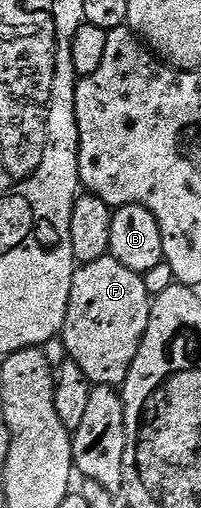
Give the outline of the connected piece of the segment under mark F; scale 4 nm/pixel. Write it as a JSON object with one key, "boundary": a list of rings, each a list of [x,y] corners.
{"boundary":[[[109,254],[96,258],[96,262],[78,264],[72,278],[72,294],[68,298],[68,310],[62,323],[60,339],[66,347],[66,355],[87,375],[91,385],[121,386],[128,378],[128,370],[140,350],[140,342],[148,330],[148,318],[152,292],[146,289],[143,273],[128,270]]]}

